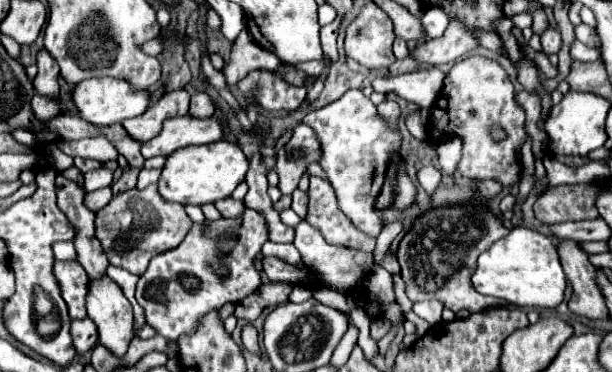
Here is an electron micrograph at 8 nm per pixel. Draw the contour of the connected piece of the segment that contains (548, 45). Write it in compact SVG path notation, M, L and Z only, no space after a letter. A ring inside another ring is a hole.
M546 30L546 32L542 34L542 52L544 52L546 56L550 56L550 54L558 54L560 48L562 48L562 38L560 38L560 34L558 34L556 30Z

